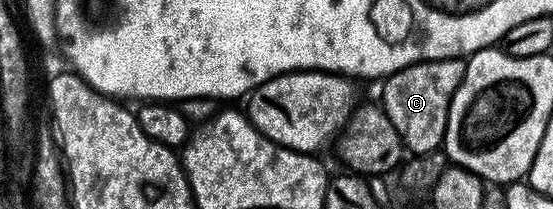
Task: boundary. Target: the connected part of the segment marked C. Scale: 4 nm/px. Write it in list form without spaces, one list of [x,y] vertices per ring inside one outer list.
[[[463,58],[436,59],[404,67],[381,82],[380,108],[392,119],[407,154],[433,153],[443,148],[452,95],[456,95],[465,70]]]

